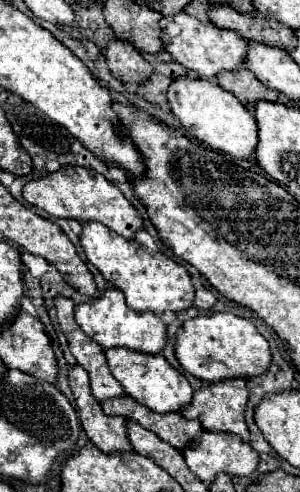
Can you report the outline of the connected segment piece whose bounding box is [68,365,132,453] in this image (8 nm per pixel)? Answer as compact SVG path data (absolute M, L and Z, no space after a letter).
M80 365L70 369L68 385L72 389L72 395L74 395L74 401L78 407L80 425L86 431L86 435L90 437L90 441L104 453L132 451L132 447L128 445L124 419L118 415L114 415L114 417L104 415L104 411L100 409L100 403L96 399L92 399L88 373Z

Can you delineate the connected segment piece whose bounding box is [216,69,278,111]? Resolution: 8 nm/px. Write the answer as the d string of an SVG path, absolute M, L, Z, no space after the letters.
M248 69L220 71L216 75L216 81L218 81L220 87L234 93L242 101L242 105L248 107L250 111L254 111L254 103L258 99L266 99L266 101L276 101L278 99L278 93L274 89L264 87Z

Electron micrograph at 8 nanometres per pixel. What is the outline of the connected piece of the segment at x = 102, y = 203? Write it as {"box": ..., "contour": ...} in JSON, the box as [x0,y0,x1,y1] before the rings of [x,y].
{"box":[22,165,142,239],"contour":[[[78,165],[60,167],[54,173],[42,175],[42,179],[34,179],[22,187],[22,197],[46,213],[64,219],[76,221],[98,221],[104,223],[110,231],[116,231],[122,237],[132,239],[138,229],[142,229],[142,219],[134,205],[120,193],[116,185],[112,185],[104,175],[84,169]]]}

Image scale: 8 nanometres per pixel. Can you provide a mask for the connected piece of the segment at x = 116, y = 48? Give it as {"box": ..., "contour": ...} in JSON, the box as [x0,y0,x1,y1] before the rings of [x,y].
{"box":[104,41,150,83],"contour":[[[110,41],[104,57],[110,73],[122,83],[144,83],[150,77],[150,63],[142,59],[142,55],[126,41]]]}

